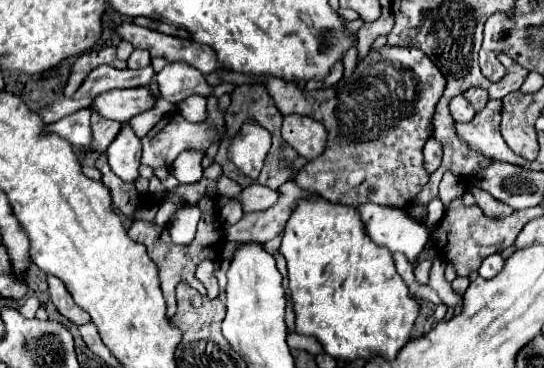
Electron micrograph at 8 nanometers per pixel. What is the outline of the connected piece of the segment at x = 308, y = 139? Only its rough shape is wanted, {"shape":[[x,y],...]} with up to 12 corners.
{"shape":[[284,115],[282,137],[306,159],[324,151],[322,123]]}

